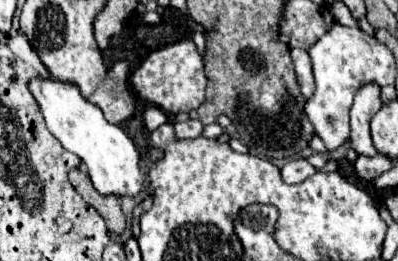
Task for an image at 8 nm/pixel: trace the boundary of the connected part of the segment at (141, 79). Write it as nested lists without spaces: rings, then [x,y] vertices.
[[[190,38],[180,40],[170,48],[160,48],[158,52],[152,52],[144,60],[144,64],[131,74],[131,82],[144,100],[160,106],[164,112],[172,114],[190,112],[204,102],[204,88],[206,88],[204,64]]]

